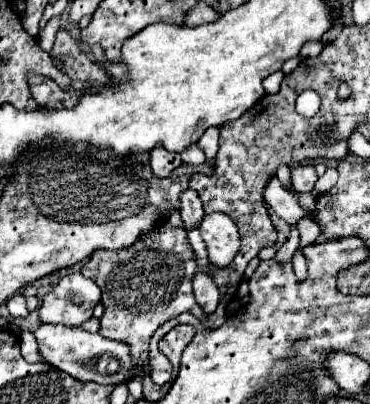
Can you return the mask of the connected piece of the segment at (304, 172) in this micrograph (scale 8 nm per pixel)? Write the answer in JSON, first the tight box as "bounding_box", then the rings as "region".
{"bounding_box":[292,165,316,193],"region":[[[298,165],[292,169],[292,187],[298,193],[310,193],[316,183],[316,171],[312,165]]]}

